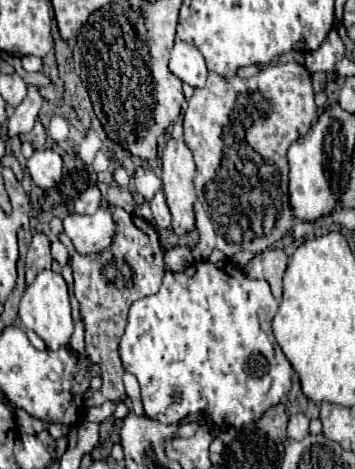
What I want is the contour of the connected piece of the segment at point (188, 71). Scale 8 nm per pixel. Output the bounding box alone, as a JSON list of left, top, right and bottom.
[169,40,207,88]

